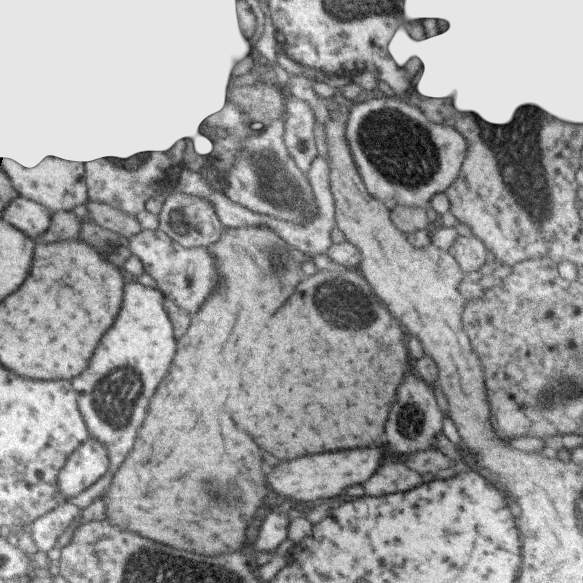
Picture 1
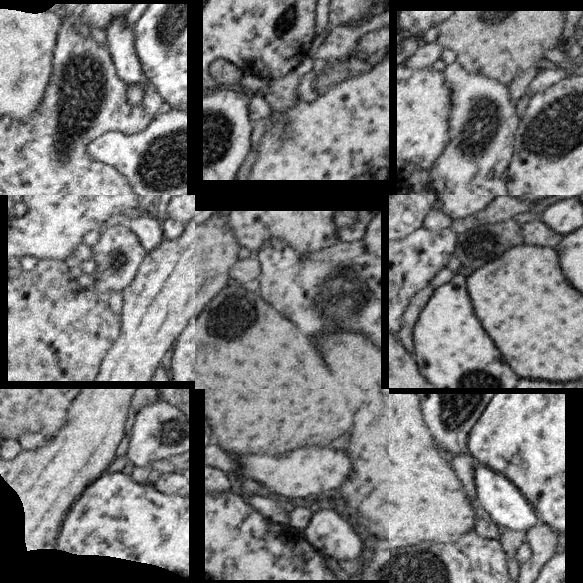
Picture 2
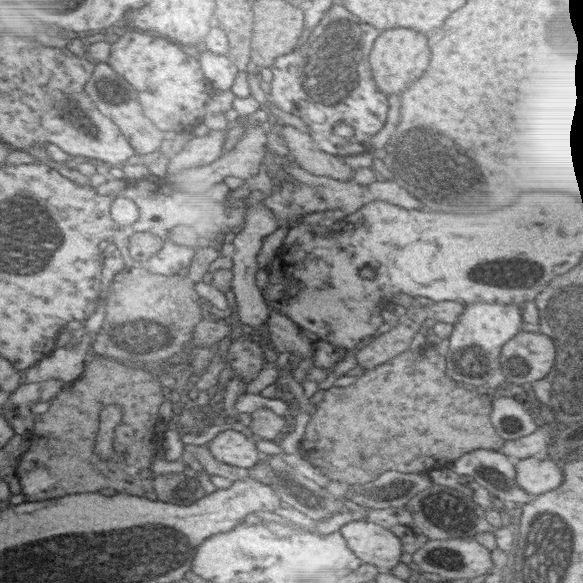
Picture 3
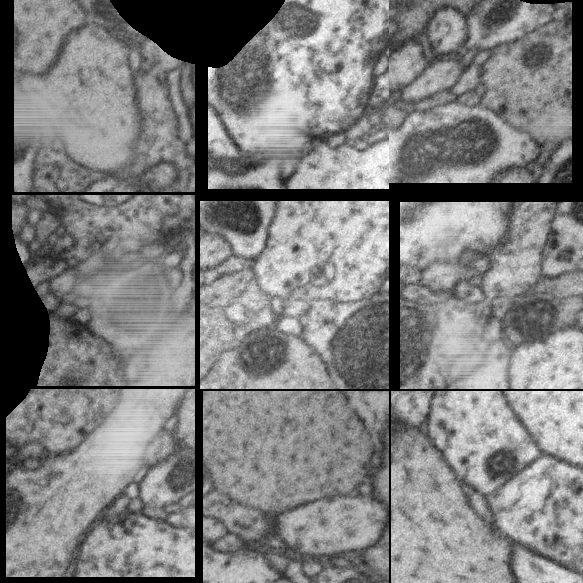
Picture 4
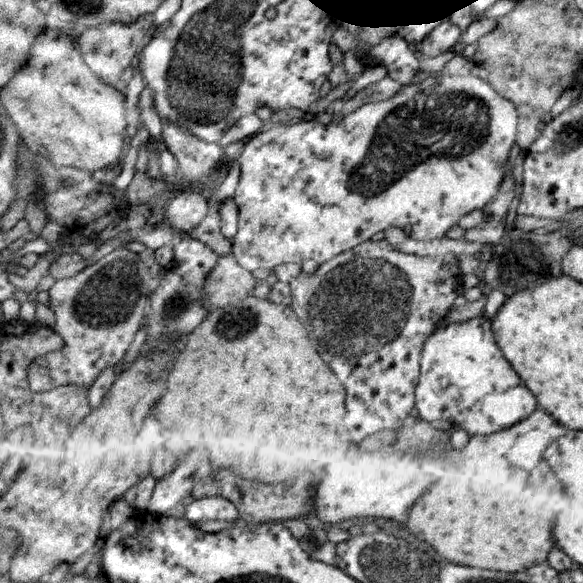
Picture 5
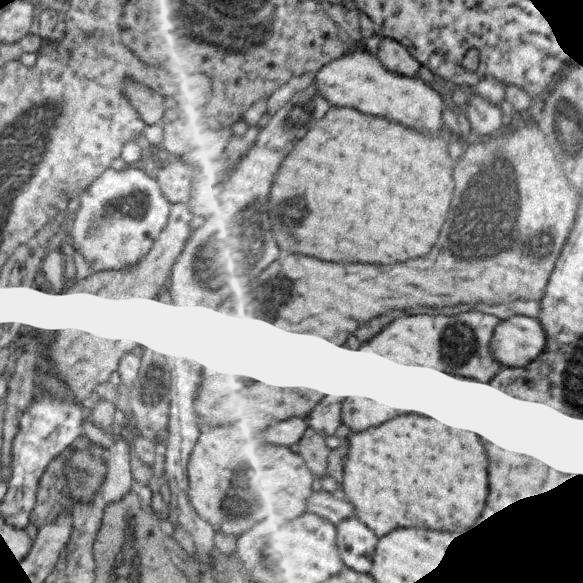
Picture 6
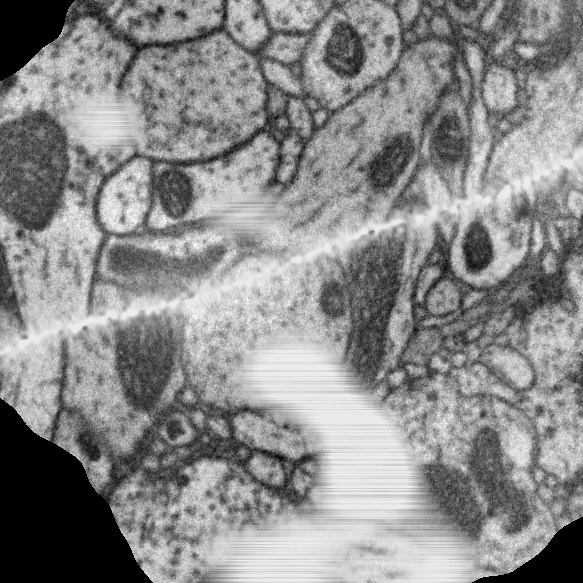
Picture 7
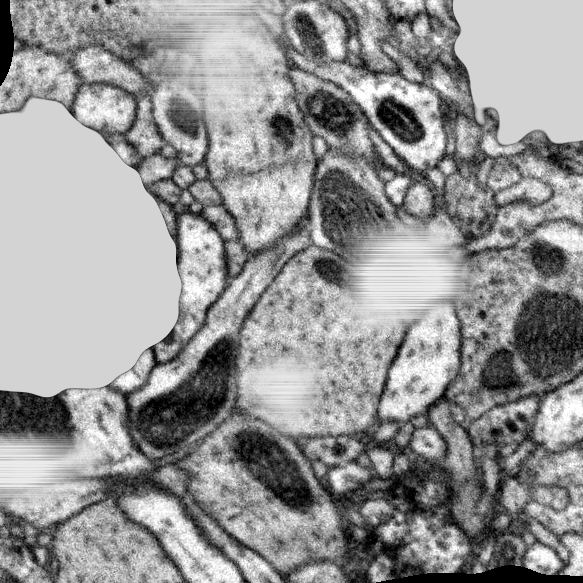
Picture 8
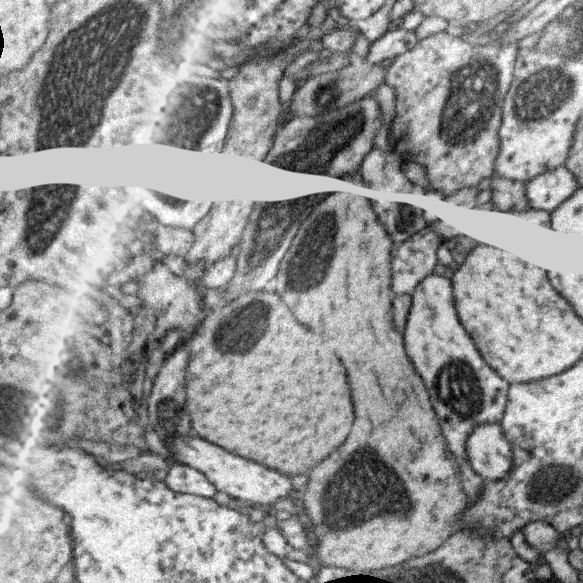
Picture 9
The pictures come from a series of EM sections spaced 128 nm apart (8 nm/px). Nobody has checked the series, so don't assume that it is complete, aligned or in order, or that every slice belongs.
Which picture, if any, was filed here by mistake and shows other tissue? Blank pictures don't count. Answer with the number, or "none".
3

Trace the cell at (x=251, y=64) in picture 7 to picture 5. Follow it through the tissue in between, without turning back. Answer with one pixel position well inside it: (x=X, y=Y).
(x=567, y=353)

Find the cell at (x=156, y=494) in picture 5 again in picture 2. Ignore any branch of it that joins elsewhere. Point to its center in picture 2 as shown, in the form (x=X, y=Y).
(x=160, y=430)

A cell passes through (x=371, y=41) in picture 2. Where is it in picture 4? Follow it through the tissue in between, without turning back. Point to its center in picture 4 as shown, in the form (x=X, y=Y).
(x=442, y=76)

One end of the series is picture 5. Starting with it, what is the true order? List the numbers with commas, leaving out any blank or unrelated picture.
5, 4, 2, 1, 9, 6, 7, 8

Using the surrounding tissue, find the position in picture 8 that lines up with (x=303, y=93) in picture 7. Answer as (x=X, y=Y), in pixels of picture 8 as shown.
(x=173, y=168)

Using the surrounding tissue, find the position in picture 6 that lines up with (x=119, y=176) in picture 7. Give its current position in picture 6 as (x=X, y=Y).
(x=507, y=367)

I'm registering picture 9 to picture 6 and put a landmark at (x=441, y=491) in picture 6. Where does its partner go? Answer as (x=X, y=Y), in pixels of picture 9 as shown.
(x=536, y=325)

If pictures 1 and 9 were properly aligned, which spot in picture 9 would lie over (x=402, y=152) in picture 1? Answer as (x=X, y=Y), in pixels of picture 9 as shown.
(x=185, y=122)

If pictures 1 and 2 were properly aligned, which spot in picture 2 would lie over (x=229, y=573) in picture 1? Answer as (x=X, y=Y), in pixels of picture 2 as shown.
(x=363, y=569)

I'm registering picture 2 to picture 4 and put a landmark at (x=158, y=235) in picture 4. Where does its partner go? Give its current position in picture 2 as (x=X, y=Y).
(x=123, y=195)

